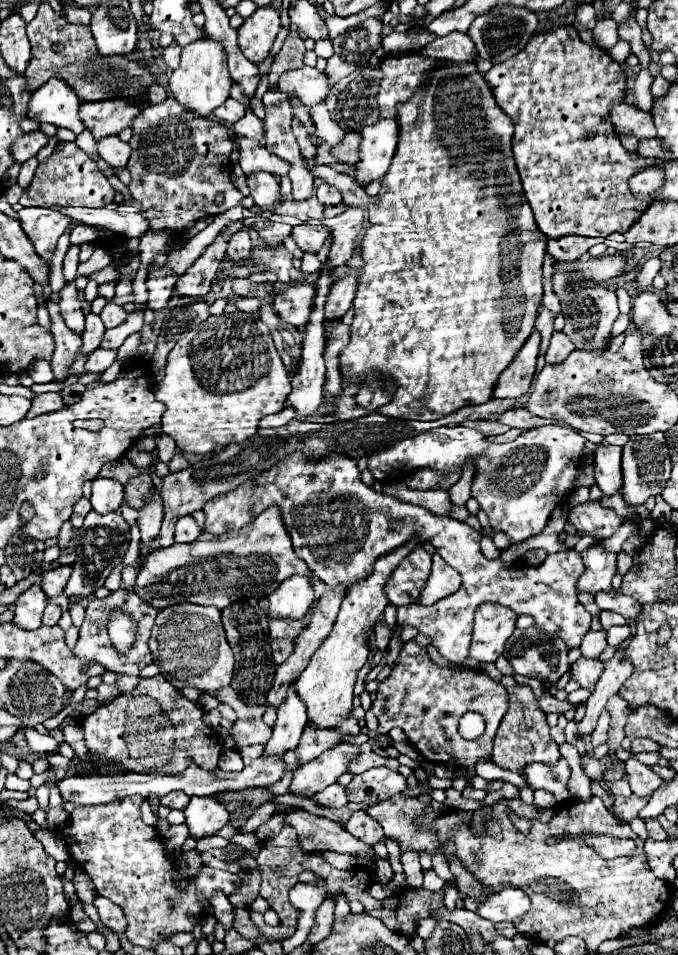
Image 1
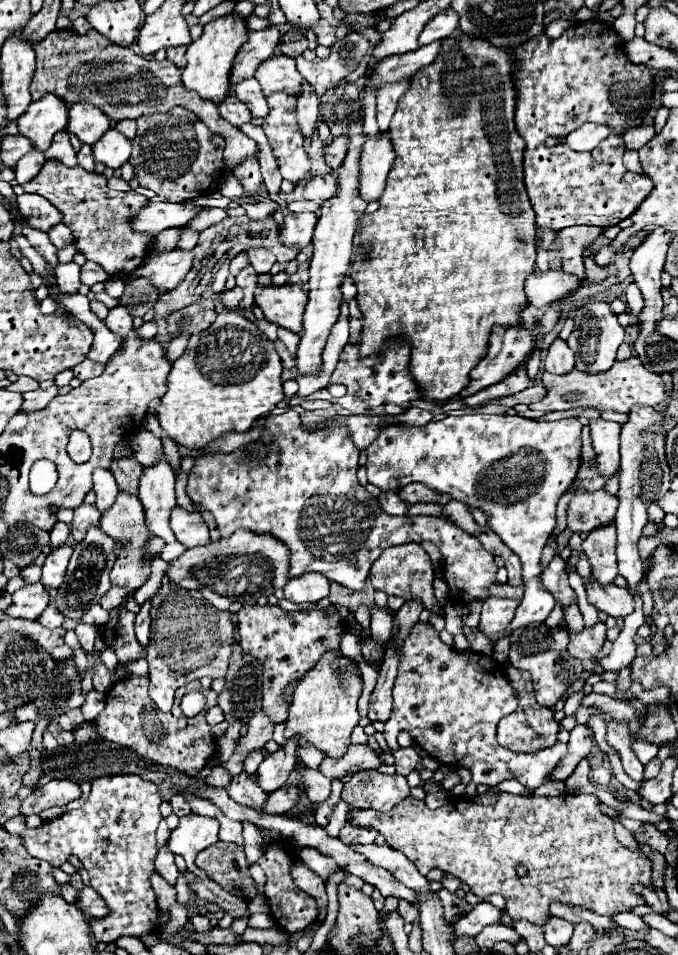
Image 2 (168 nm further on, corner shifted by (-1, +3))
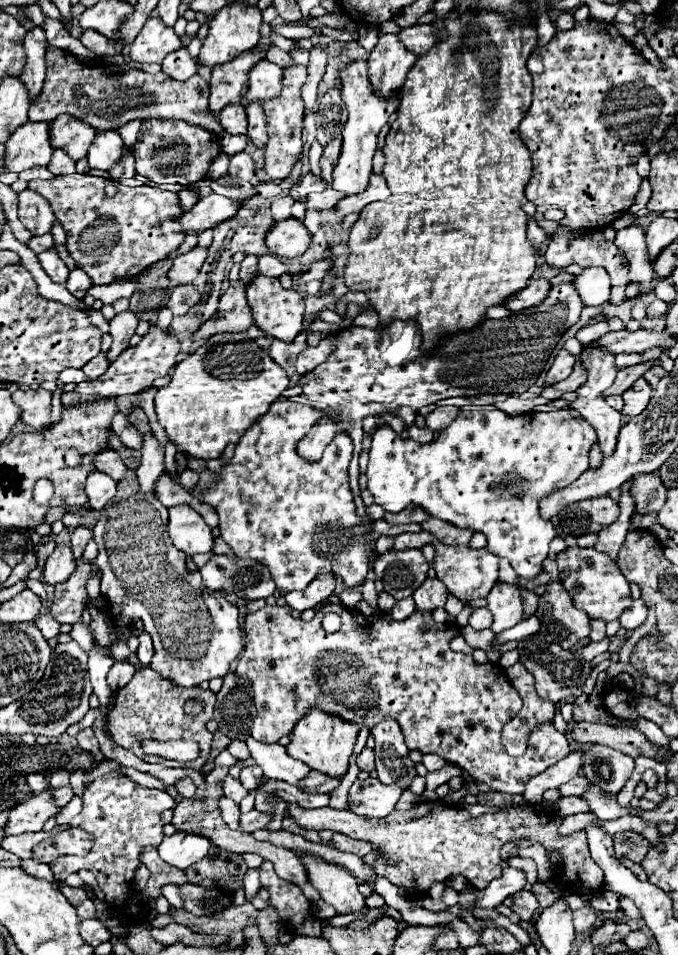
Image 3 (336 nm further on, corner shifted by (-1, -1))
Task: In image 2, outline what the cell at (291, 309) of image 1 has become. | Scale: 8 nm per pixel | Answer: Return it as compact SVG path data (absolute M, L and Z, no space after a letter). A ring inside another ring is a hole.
M257 285L255 303L267 321L293 333L301 331L307 293L299 285Z

